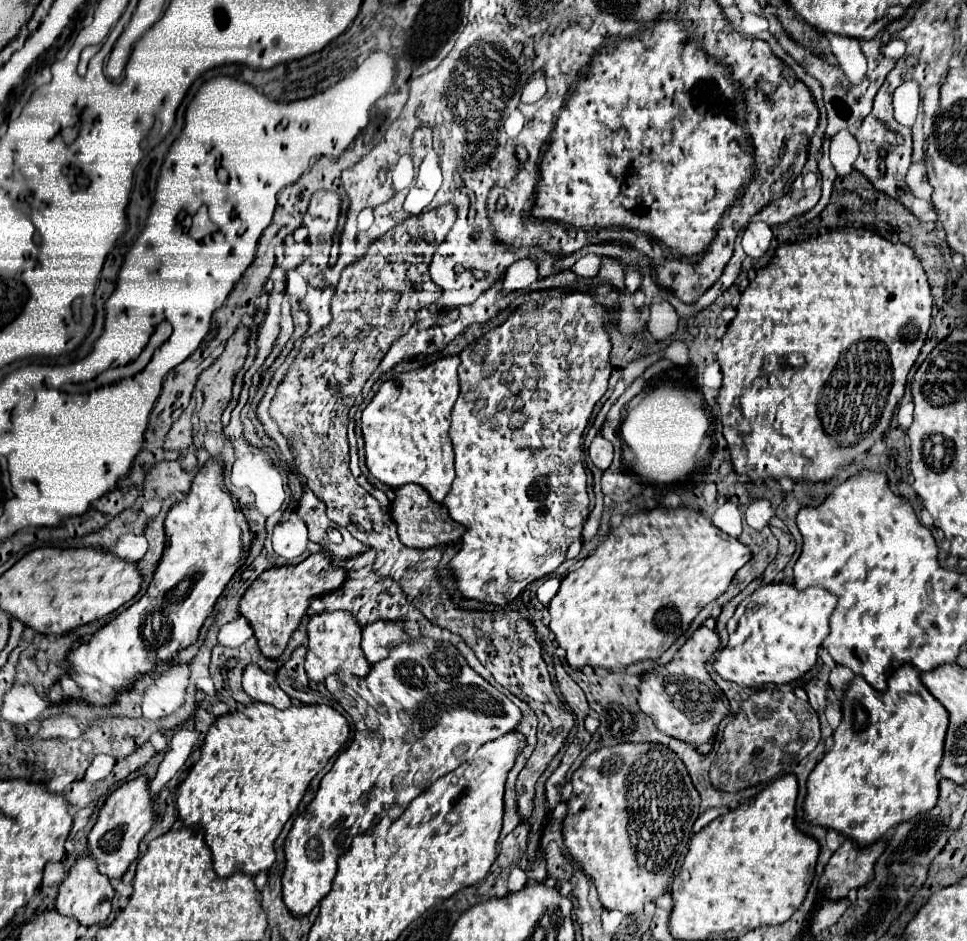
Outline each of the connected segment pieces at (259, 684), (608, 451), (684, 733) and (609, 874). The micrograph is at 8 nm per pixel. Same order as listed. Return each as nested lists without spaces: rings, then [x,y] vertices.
[[[254,664],[246,666],[246,670],[244,670],[242,688],[256,702],[272,704],[274,708],[288,708],[290,706],[290,698],[284,690],[280,690],[276,676],[272,672],[260,670]]]
[[[600,434],[592,440],[592,444],[590,444],[590,448],[588,448],[588,454],[590,454],[590,458],[592,458],[592,462],[600,468],[600,470],[606,470],[610,464],[612,464],[612,444],[606,440],[606,438],[602,438]]]
[[[700,626],[686,640],[686,644],[674,654],[672,662],[658,666],[654,672],[648,672],[642,678],[638,706],[644,714],[648,714],[654,720],[658,730],[692,746],[712,740],[722,718],[730,714],[728,698],[706,672],[706,660],[718,648],[720,648],[720,638],[716,630],[708,630],[706,626]]]
[[[618,744],[594,750],[572,774],[572,796],[562,822],[564,848],[568,856],[580,862],[584,874],[592,880],[598,900],[606,910],[638,914],[644,904],[666,892],[670,872],[692,838],[692,826],[698,818],[700,794],[696,792],[682,760],[662,744]]]

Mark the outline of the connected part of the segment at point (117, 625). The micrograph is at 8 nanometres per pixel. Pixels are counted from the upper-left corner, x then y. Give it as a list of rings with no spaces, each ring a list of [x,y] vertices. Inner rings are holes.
[[[220,456],[210,458],[198,470],[186,498],[168,510],[164,526],[166,550],[148,592],[110,624],[102,626],[90,642],[68,654],[70,676],[90,704],[112,704],[116,694],[148,674],[158,660],[170,662],[180,650],[192,646],[216,598],[246,562],[248,550],[244,542],[250,548],[252,534],[234,496],[224,486],[224,460]]]

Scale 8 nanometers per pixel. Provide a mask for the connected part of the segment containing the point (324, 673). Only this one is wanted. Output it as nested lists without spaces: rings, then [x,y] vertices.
[[[334,610],[334,612],[322,612],[310,618],[308,622],[308,652],[304,660],[304,668],[308,678],[316,682],[324,682],[330,674],[354,674],[358,678],[364,678],[370,672],[371,665],[366,662],[362,648],[360,648],[360,626],[352,618],[352,614]]]

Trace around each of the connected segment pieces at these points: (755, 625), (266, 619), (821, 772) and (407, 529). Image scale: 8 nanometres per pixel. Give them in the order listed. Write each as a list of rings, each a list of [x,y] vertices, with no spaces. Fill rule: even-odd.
[[[784,582],[758,588],[740,604],[732,632],[728,622],[730,640],[714,660],[716,674],[746,688],[780,686],[802,678],[816,664],[818,648],[828,636],[828,620],[836,602],[836,596],[818,586],[802,592]]]
[[[316,552],[294,566],[280,566],[262,572],[248,586],[240,600],[240,614],[250,622],[262,654],[270,660],[276,660],[286,650],[286,644],[292,632],[298,628],[304,612],[308,610],[310,600],[340,588],[344,578],[346,570],[336,566],[332,558],[324,552]]]
[[[912,666],[898,668],[888,680],[886,692],[874,690],[864,678],[856,676],[844,694],[842,722],[832,734],[834,744],[808,778],[804,822],[828,830],[832,828],[858,846],[868,846],[890,834],[900,822],[932,810],[938,802],[938,766],[942,760],[946,728],[946,708],[926,690],[920,682],[920,674]]]
[[[406,484],[396,490],[396,498],[390,506],[390,516],[394,524],[398,526],[400,540],[412,548],[432,548],[432,546],[456,544],[464,534],[464,528],[448,516],[446,508],[442,504],[432,502],[428,494],[416,484]]]

